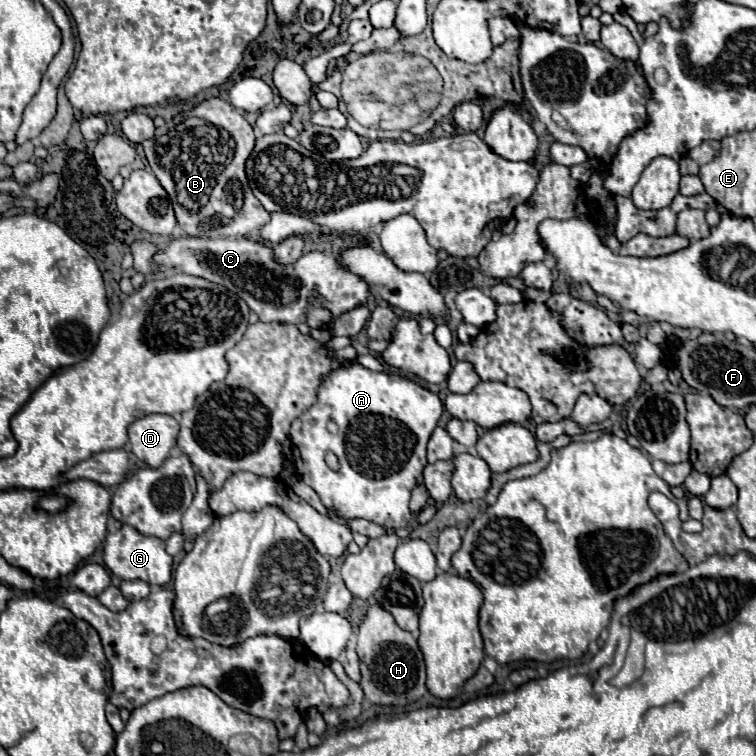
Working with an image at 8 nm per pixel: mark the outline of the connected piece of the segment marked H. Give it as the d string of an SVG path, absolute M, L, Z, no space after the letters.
M372 604L364 622L360 624L358 630L358 658L360 658L360 670L362 670L362 690L364 690L364 698L370 704L380 704L380 706L410 706L416 700L420 700L426 694L426 668L424 668L424 658L422 652L418 648L416 638L402 630L396 620L392 620L390 612L384 612L384 608L380 608L380 604Z

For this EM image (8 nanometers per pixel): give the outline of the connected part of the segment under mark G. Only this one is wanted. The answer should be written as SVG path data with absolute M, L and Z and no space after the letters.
M122 524L122 528L110 534L102 544L104 566L122 580L144 580L150 586L164 586L172 578L174 558L166 552L164 540L156 536L144 536L134 526Z

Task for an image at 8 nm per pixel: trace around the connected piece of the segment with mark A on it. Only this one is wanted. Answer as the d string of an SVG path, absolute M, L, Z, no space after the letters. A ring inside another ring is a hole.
M350 364L346 368L334 370L326 382L320 386L316 404L302 416L292 422L290 440L292 440L292 458L296 474L314 488L320 496L322 504L352 520L352 518L366 518L386 528L404 528L408 526L410 510L408 502L412 490L418 482L422 482L422 470L428 464L426 460L426 444L442 416L442 402L438 394L422 388L410 378L400 374L386 374L386 372L372 372L360 364ZM334 452L338 458L340 468L334 472L326 464L326 454Z

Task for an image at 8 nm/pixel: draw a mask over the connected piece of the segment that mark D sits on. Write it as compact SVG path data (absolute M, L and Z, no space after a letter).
M150 414L138 418L128 430L130 450L140 462L160 468L170 450L176 446L178 432L178 422L168 414Z

